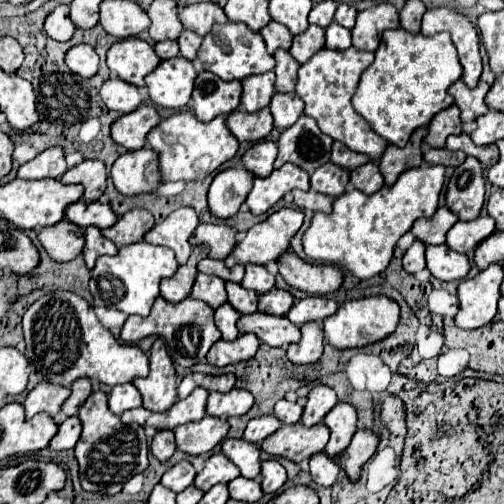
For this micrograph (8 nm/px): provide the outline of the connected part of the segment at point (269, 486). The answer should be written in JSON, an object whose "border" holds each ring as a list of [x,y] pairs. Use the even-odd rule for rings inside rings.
{"border":[[[269,459],[269,461],[263,461],[261,463],[261,487],[263,487],[263,493],[277,493],[283,483],[287,481],[287,473],[283,469],[283,465],[275,459]]]}

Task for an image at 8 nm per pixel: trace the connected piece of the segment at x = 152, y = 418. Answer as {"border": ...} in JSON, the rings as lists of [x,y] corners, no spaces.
{"border":[[[203,387],[195,389],[187,399],[177,401],[169,411],[165,413],[151,413],[145,407],[129,409],[123,413],[123,423],[139,423],[141,427],[155,427],[155,429],[175,429],[189,421],[199,421],[205,415],[205,403],[207,403],[209,391]]]}

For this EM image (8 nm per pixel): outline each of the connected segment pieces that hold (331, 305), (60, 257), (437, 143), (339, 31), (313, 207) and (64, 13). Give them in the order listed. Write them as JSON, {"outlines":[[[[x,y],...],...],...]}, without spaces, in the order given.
{"outlines":[[[[305,297],[297,299],[289,309],[289,321],[295,325],[303,325],[307,321],[321,321],[337,311],[337,301],[329,297]]],[[[63,219],[51,227],[45,227],[39,235],[41,245],[49,253],[51,259],[55,261],[71,261],[75,259],[85,245],[83,229],[73,225],[71,221]]],[[[451,105],[445,111],[439,111],[431,123],[429,133],[425,137],[427,147],[445,147],[445,139],[449,135],[461,133],[461,119],[459,119],[459,107]]],[[[335,21],[325,29],[325,35],[327,35],[327,43],[325,43],[327,49],[347,49],[347,47],[351,47],[351,31],[341,27]]],[[[295,189],[293,191],[293,203],[299,207],[299,209],[309,209],[309,211],[323,211],[323,213],[329,213],[331,211],[331,197],[327,195],[321,195],[317,191],[299,191]]],[[[57,5],[45,19],[45,33],[55,41],[67,41],[75,33],[75,25],[69,19],[69,7]]]]}

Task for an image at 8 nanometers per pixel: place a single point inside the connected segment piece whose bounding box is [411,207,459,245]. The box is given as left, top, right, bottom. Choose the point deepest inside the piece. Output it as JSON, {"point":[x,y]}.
{"point":[433,229]}

